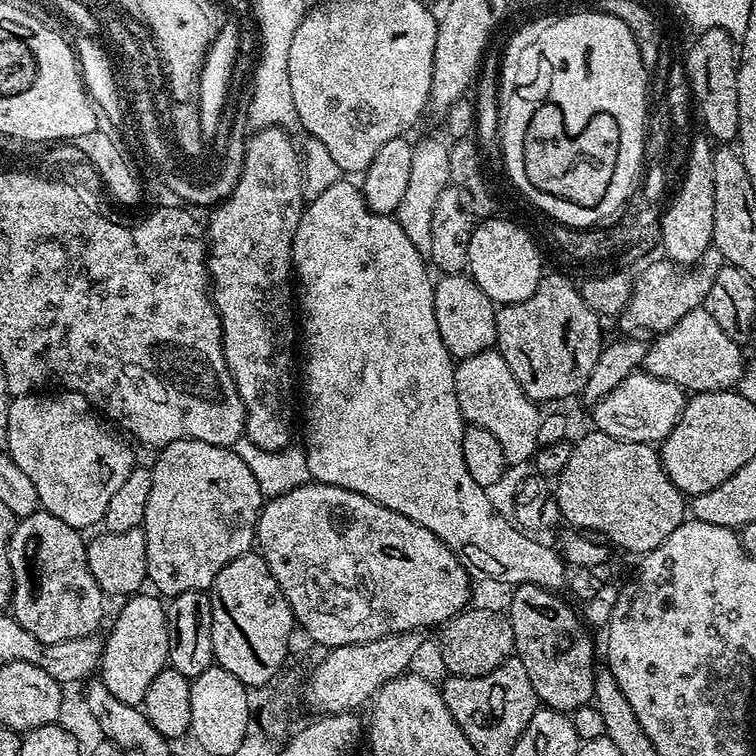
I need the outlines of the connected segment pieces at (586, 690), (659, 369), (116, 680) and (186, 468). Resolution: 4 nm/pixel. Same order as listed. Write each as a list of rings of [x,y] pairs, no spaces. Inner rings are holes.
[[[521,584],[515,589],[512,601],[506,607],[506,615],[514,630],[516,643],[515,655],[526,666],[526,674],[530,674],[530,682],[536,691],[537,701],[549,708],[569,714],[581,708],[592,700],[592,691],[596,685],[596,648],[592,645],[589,625],[582,619],[581,613],[576,612],[555,591],[540,588],[536,584]]]
[[[701,306],[690,310],[686,318],[678,318],[670,330],[659,333],[645,350],[642,363],[643,371],[654,378],[662,378],[666,382],[674,382],[684,389],[685,393],[727,392],[735,389],[746,365],[741,345],[714,322],[707,307]]]
[[[137,594],[123,601],[120,613],[104,640],[104,653],[100,655],[98,678],[118,698],[118,702],[143,705],[146,686],[168,664],[168,617],[161,597],[156,594]]]
[[[175,440],[163,445],[160,448],[160,457],[156,459],[156,465],[151,470],[150,499],[146,501],[146,514],[142,525],[146,538],[146,566],[148,567],[150,584],[153,584],[157,588],[153,589],[164,598],[211,589],[212,583],[215,582],[222,570],[222,566],[230,566],[230,562],[234,562],[234,558],[249,555],[256,544],[256,523],[260,517],[260,509],[266,503],[266,497],[260,489],[258,478],[254,478],[254,474],[250,474],[250,466],[246,466],[246,462],[242,462],[240,455],[231,447],[214,446],[210,442],[202,442],[201,440]]]

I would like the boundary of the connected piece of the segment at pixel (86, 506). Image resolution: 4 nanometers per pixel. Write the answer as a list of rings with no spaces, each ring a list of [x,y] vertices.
[[[60,390],[57,396],[40,395],[44,394],[13,396],[10,402],[10,434],[6,451],[18,470],[22,470],[22,474],[26,474],[30,482],[34,482],[34,490],[38,490],[40,508],[43,511],[54,514],[54,518],[62,518],[62,522],[66,522],[66,526],[71,528],[92,528],[103,521],[111,496],[122,487],[126,478],[130,478],[134,467],[133,449],[123,435],[115,436],[111,432],[113,429],[97,415],[92,403],[81,392]]]

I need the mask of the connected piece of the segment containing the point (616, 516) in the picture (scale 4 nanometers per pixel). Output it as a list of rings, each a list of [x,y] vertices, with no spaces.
[[[589,430],[580,441],[572,444],[572,453],[570,454],[570,462],[566,462],[566,466],[562,470],[562,474],[555,481],[556,492],[554,499],[560,508],[560,515],[563,523],[568,523],[576,530],[588,530],[593,528],[596,532],[601,532],[604,536],[609,536],[614,543],[620,548],[625,548],[628,552],[637,552],[643,554],[654,550],[658,546],[662,546],[662,542],[666,542],[666,538],[670,538],[670,534],[674,534],[674,530],[678,530],[678,526],[683,524],[686,519],[686,497],[683,492],[678,490],[678,486],[674,486],[674,482],[670,482],[670,478],[666,474],[666,470],[660,461],[659,451],[652,444],[639,444],[638,442],[626,442],[618,438],[610,438],[610,434],[602,434],[595,430]]]

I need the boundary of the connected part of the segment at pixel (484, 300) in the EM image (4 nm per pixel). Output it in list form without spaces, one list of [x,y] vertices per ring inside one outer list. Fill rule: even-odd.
[[[444,274],[439,277],[434,284],[434,318],[438,318],[438,334],[442,336],[442,342],[446,346],[446,350],[454,358],[463,358],[465,356],[473,356],[474,354],[482,354],[489,351],[496,343],[496,308],[494,302],[481,290],[478,285],[473,282],[471,275],[468,274]]]

